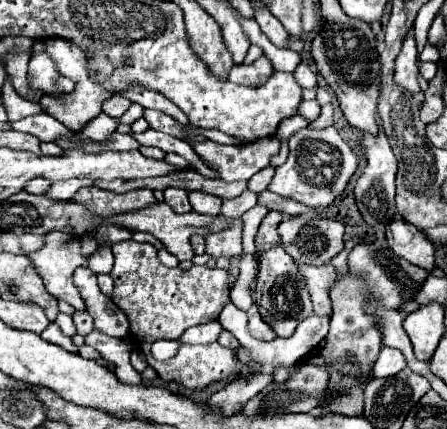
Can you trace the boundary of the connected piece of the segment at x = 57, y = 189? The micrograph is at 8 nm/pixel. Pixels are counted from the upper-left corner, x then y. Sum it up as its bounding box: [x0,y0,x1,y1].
[44,180,92,200]

